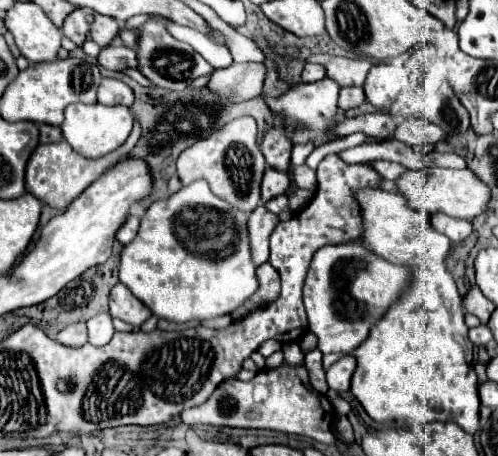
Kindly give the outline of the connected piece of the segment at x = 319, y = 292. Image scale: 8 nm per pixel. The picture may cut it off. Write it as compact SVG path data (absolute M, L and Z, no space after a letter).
M359 240L341 244L327 244L313 256L305 286L303 304L307 310L309 330L317 336L317 348L323 354L343 352L349 354L367 340L369 330L383 318L393 302L401 298L409 286L411 268L397 266L371 252Z

